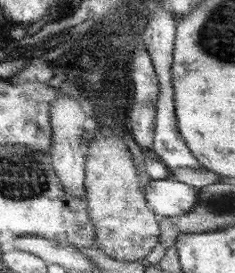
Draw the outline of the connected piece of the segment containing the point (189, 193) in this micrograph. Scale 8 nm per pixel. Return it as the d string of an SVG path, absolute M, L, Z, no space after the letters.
M150 180L144 187L149 205L161 218L180 218L192 212L200 201L199 188L180 180Z

